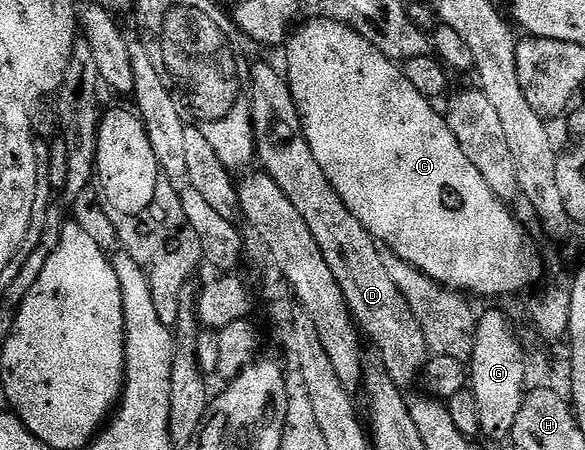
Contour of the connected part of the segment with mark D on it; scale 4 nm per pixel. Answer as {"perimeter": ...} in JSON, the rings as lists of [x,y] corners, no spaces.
{"perimeter":[[[255,64],[251,69],[251,117],[253,118],[253,130],[255,131],[255,154],[257,164],[262,171],[267,173],[277,186],[281,186],[281,194],[293,202],[294,208],[301,213],[301,218],[309,226],[313,238],[317,238],[317,246],[321,246],[321,254],[325,254],[325,262],[329,262],[329,270],[333,270],[333,278],[337,278],[337,286],[341,286],[341,294],[345,294],[345,302],[351,311],[351,317],[355,320],[356,325],[364,337],[375,343],[375,348],[379,351],[382,367],[393,378],[397,387],[407,390],[409,386],[420,379],[421,373],[427,367],[429,361],[429,349],[425,342],[425,334],[397,282],[389,278],[389,270],[385,270],[383,261],[383,252],[380,245],[353,218],[349,206],[341,202],[337,190],[325,178],[325,170],[317,166],[313,158],[313,150],[309,150],[309,142],[303,133],[303,123],[299,117],[297,106],[293,102],[291,88],[287,85],[286,75],[279,72],[271,64]]]}

